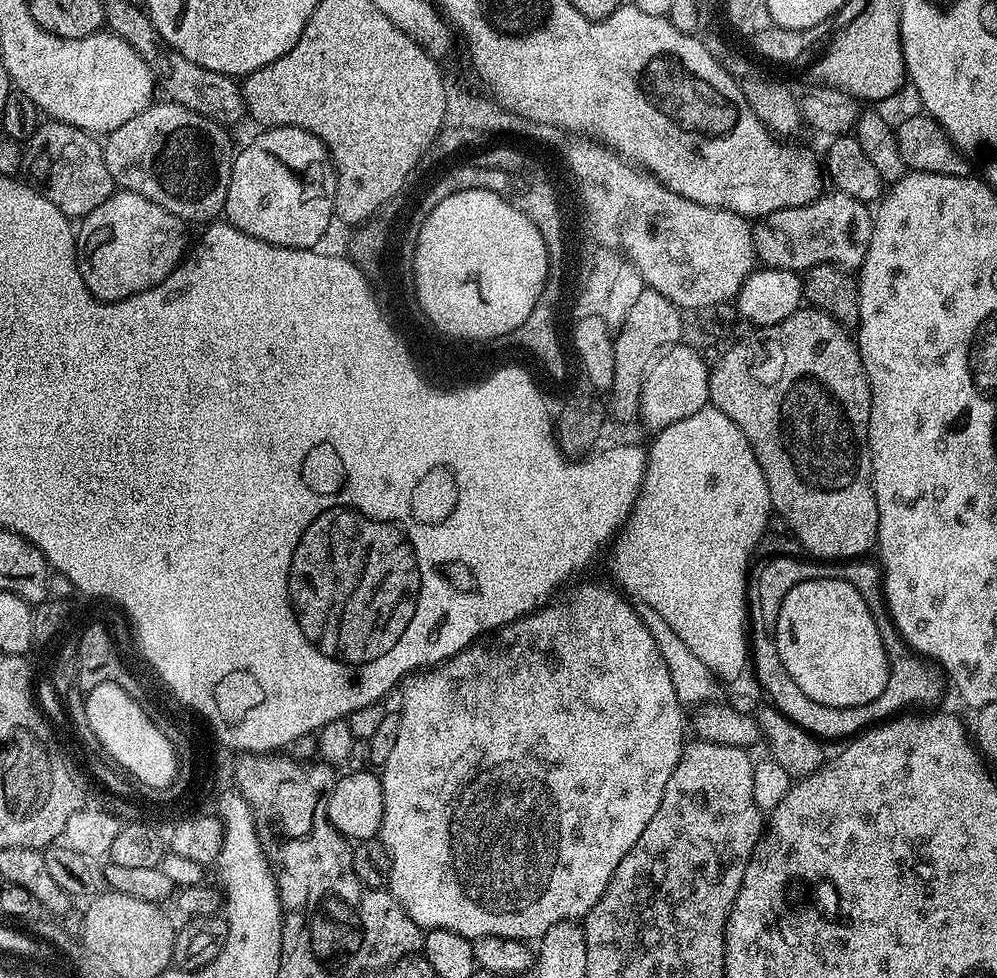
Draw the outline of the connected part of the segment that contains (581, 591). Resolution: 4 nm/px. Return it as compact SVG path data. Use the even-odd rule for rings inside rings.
M580 584L573 592L565 591L559 598L553 599L544 607L531 612L529 616L520 616L514 622L497 628L495 632L481 636L471 646L463 648L450 659L443 660L441 664L429 667L427 670L417 670L411 676L405 676L399 685L398 739L394 742L394 750L390 754L390 758L386 758L386 762L382 765L382 771L379 773L382 782L384 813L382 814L382 826L378 838L384 843L390 854L390 878L388 879L387 891L391 892L392 897L403 906L408 917L418 927L425 930L433 928L454 930L454 934L467 936L471 941L477 940L479 936L501 936L525 942L539 941L540 937L546 934L546 930L550 930L558 922L563 920L579 921L587 916L589 910L598 902L598 898L602 898L614 870L618 870L618 862L622 862L622 858L626 858L626 854L630 854L630 846L634 846L634 842L638 842L638 838L642 838L642 830L646 830L650 818L654 818L654 814L658 810L658 802L662 802L662 793L666 790L666 782L670 782L670 774L674 774L674 766L678 766L680 755L684 752L686 743L686 737L684 737L685 709L674 692L670 671L667 669L666 663L663 662L662 654L659 653L654 638L650 636L650 630L643 624L635 607L615 587L612 588L603 588L600 584Z

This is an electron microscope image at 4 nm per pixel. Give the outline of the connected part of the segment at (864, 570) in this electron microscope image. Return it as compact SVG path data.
M770 556L763 559L760 563L762 564L758 565L759 563L757 563L753 569L753 572L757 575L756 580L750 576L748 578L748 611L756 608L756 620L772 620L772 616L778 618L778 610L782 606L782 598L786 598L786 594L790 590L794 590L794 586L798 586L798 582L806 582L807 580L841 580L842 582L850 582L850 586L854 586L858 590L858 594L862 594L866 606L870 606L870 614L874 614L874 622L878 626L878 634L882 634L884 648L888 651L888 681L886 682L886 690L882 690L882 694L878 694L878 698L874 698L874 702L863 705L863 714L860 719L864 722L866 730L883 721L893 719L897 714L904 714L909 710L932 710L939 705L936 703L944 696L945 681L942 679L941 673L925 657L921 656L920 653L916 652L904 641L904 636L898 630L895 622L893 622L892 616L888 612L888 602L884 598L882 569L879 563L872 561L871 564L868 558L825 562L815 558L801 558L800 556Z

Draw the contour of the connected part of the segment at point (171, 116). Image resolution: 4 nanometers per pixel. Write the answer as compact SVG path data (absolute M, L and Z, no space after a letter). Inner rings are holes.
M153 102L146 110L142 110L142 114L134 114L130 122L122 122L118 130L107 133L102 144L106 170L110 170L110 178L117 189L142 194L158 202L158 206L170 210L170 214L182 221L215 221L224 211L234 159L234 147L232 148L227 134L224 133L227 131L205 116L194 114L194 110L186 106L163 103Z

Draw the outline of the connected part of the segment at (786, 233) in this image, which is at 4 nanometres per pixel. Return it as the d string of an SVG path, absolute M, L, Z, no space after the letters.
M829 191L806 206L790 206L759 217L752 224L756 259L765 268L801 274L819 264L835 264L845 270L859 269L870 246L873 219L869 205L841 192Z

